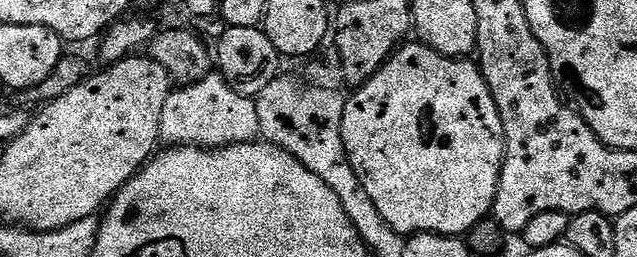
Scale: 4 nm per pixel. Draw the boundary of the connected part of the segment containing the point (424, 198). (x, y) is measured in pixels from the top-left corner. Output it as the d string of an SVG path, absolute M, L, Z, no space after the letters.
M412 40L401 45L400 49L385 62L383 68L374 72L374 76L368 79L363 86L355 87L353 94L356 95L353 98L349 97L344 104L344 115L342 116L344 147L362 188L366 188L366 196L374 200L374 208L378 208L378 216L382 216L382 220L386 220L386 224L390 224L394 232L405 236L414 234L464 236L480 221L491 215L492 205L496 199L496 189L500 183L500 169L504 163L504 129L502 120L498 116L498 108L494 104L494 96L475 61L468 58L446 58L438 51L431 50L429 46Z

